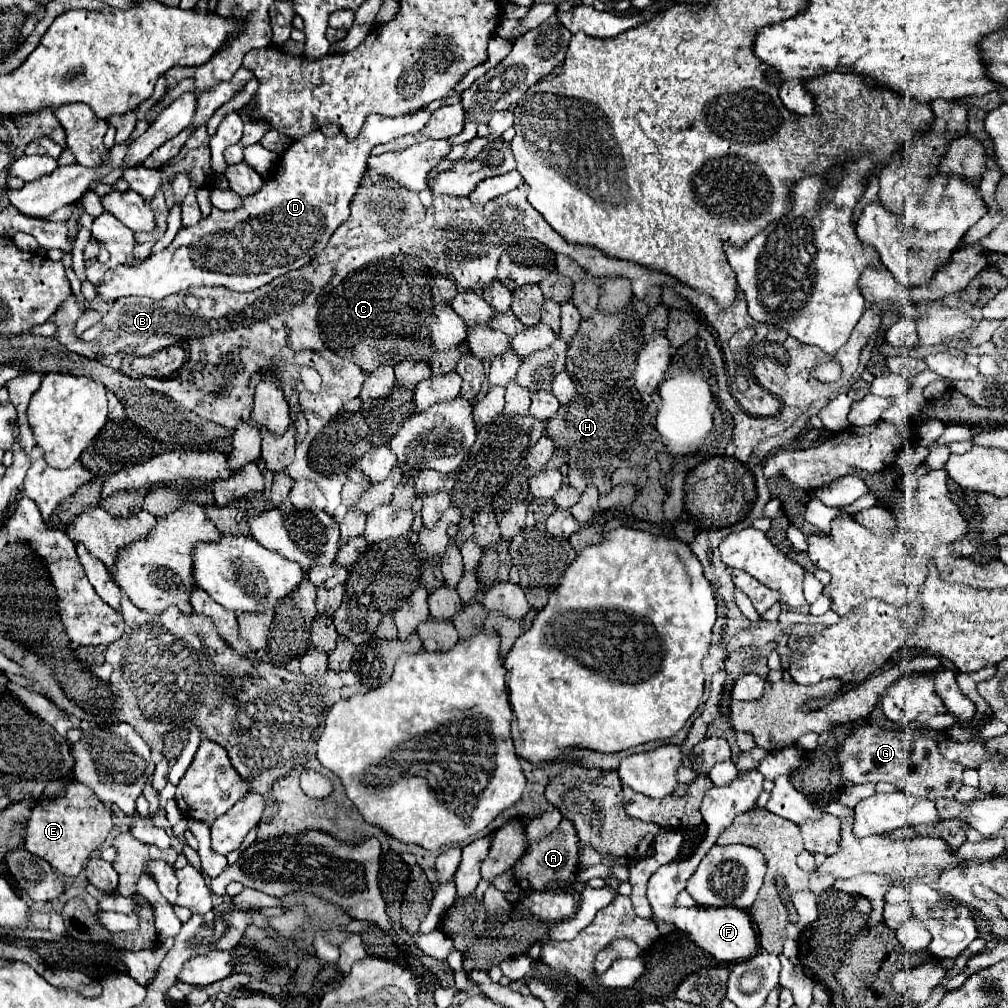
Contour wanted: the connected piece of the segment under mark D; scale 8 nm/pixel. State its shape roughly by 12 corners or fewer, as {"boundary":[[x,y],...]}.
{"boundary":[[423,110],[371,114],[351,142],[293,142],[241,208],[213,206],[95,298],[251,292],[349,218],[377,144]]}

